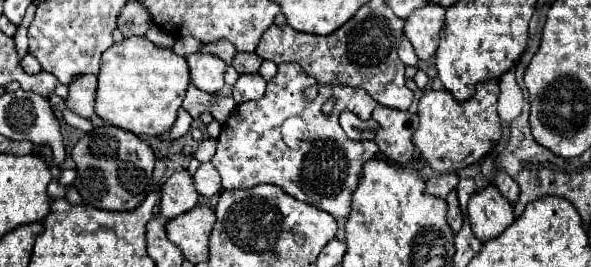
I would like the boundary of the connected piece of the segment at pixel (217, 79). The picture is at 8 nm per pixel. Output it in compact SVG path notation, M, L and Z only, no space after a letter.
M194 53L194 55L186 57L186 61L190 67L190 81L198 89L202 89L210 95L216 95L224 87L226 63L222 59L218 59L216 55Z

